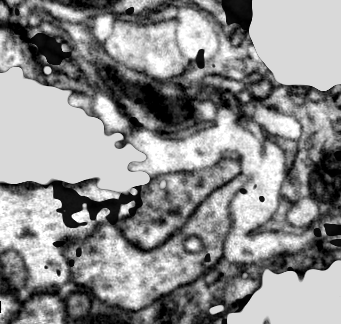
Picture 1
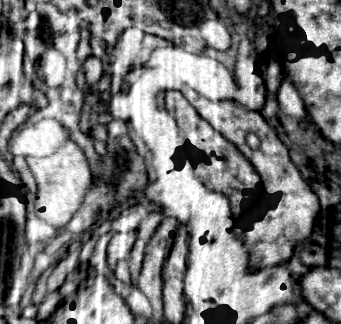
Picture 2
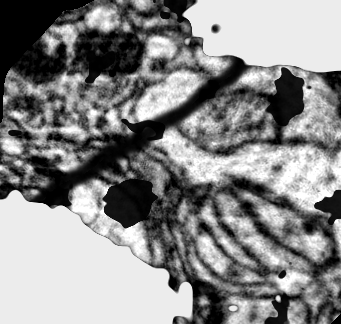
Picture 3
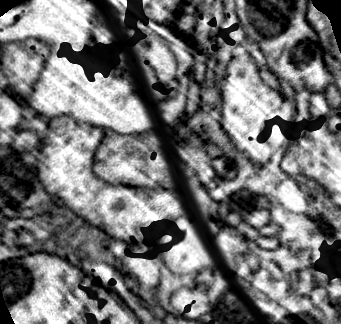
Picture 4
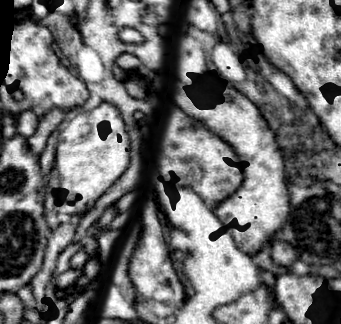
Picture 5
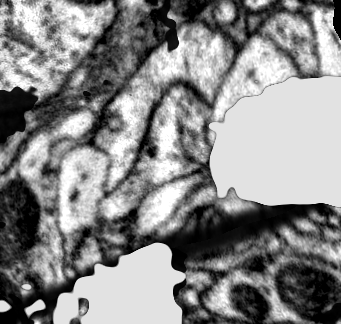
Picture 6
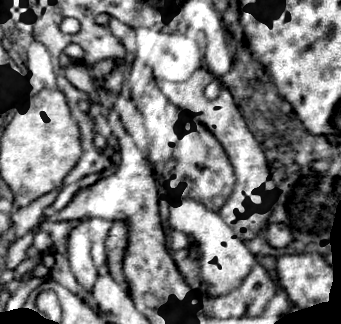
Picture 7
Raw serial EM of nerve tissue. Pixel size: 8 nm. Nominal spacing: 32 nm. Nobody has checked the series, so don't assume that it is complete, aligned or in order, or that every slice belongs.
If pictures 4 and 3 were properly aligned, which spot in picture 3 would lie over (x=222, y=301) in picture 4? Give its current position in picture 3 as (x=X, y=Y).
(x=136, y=55)

